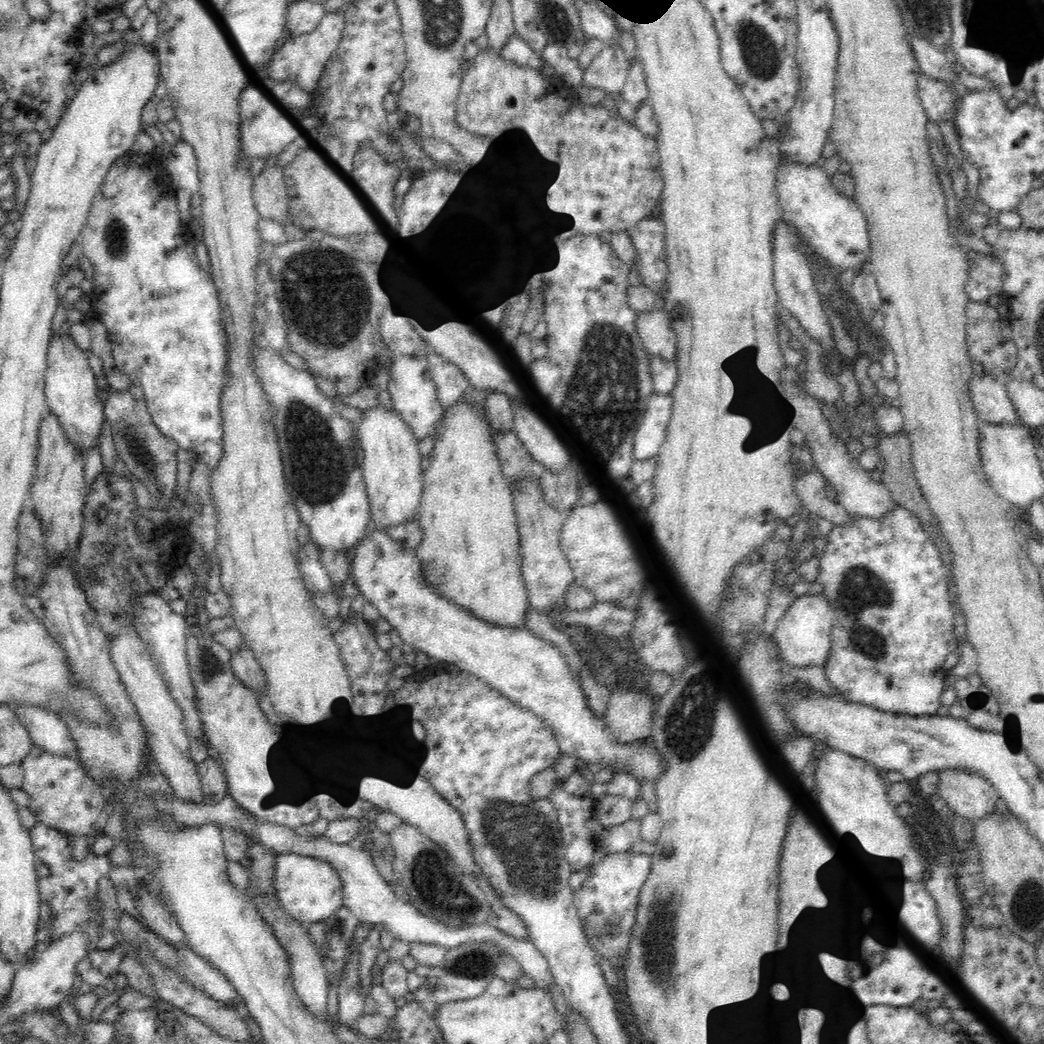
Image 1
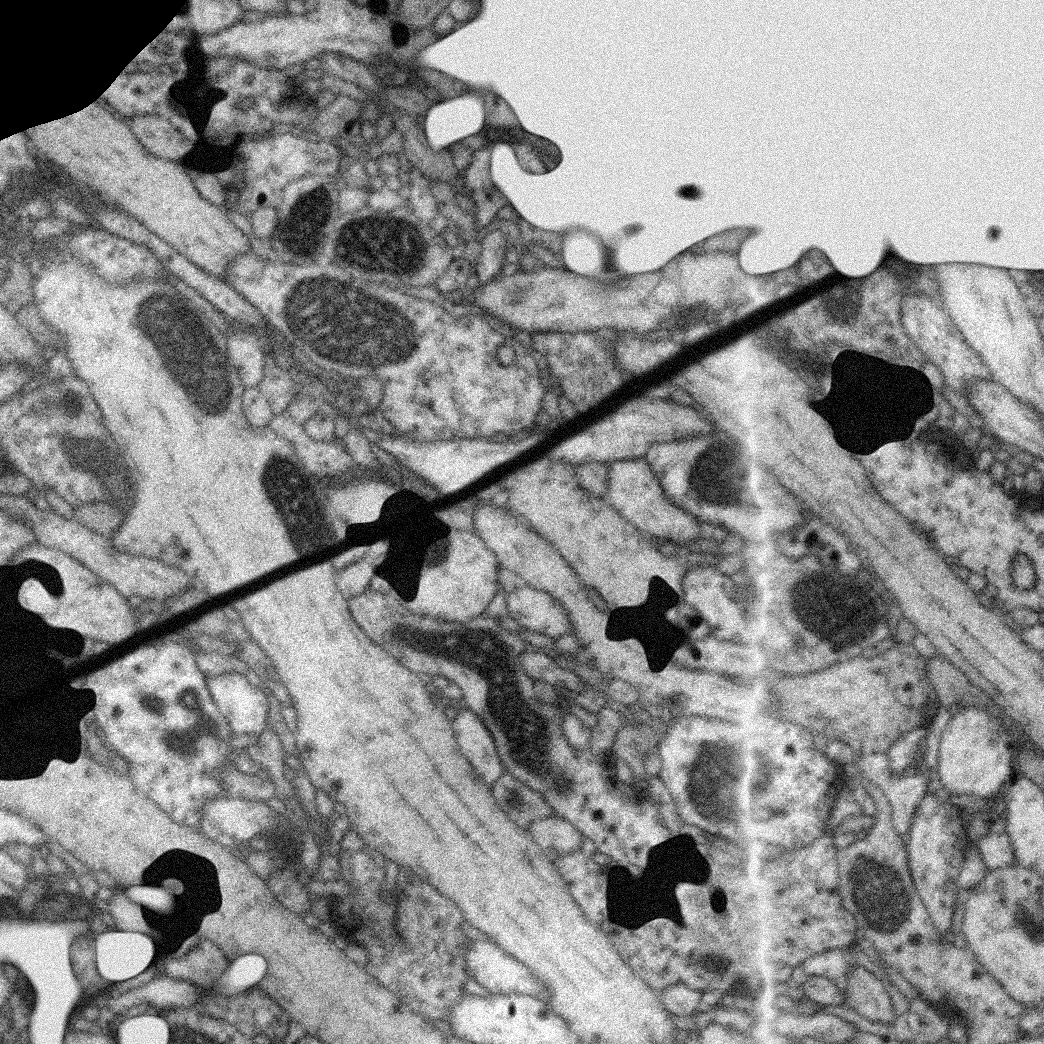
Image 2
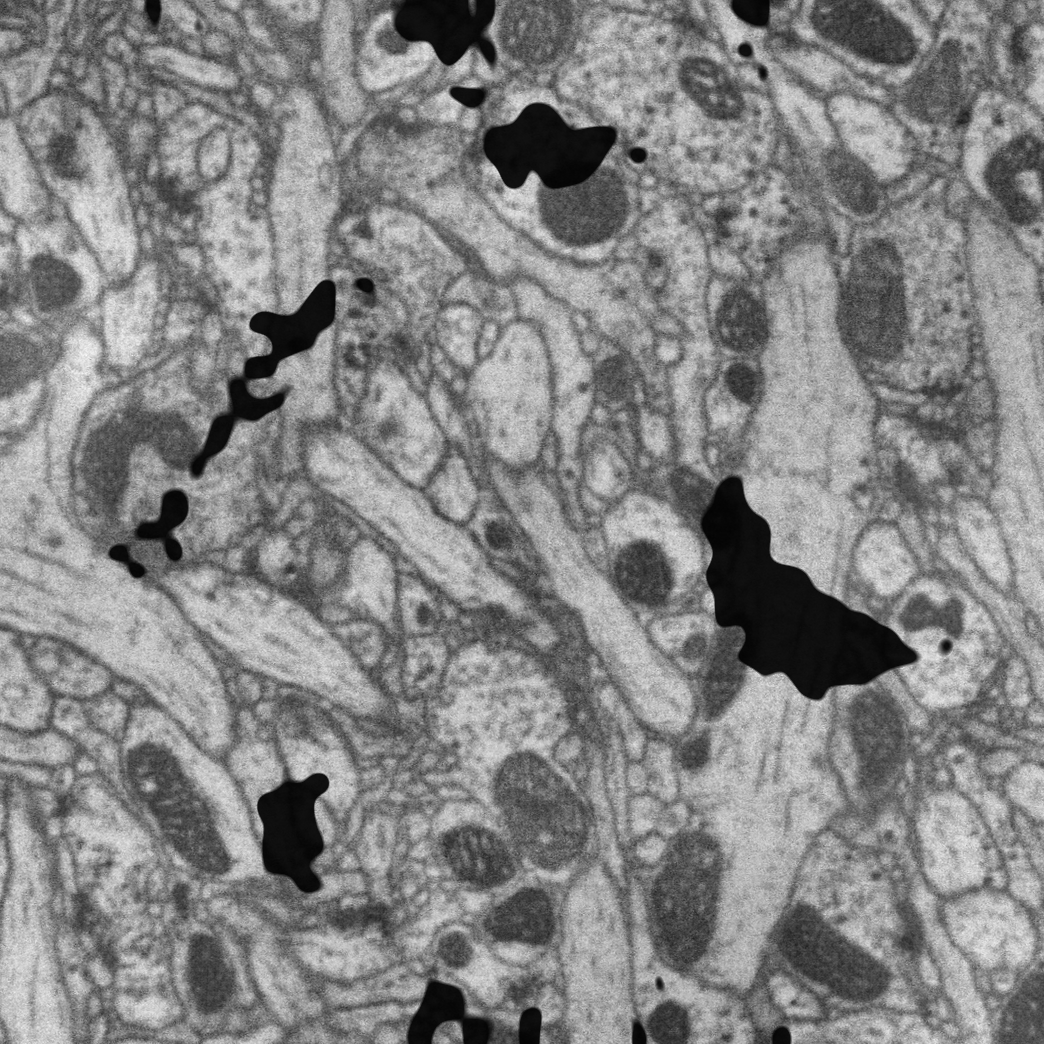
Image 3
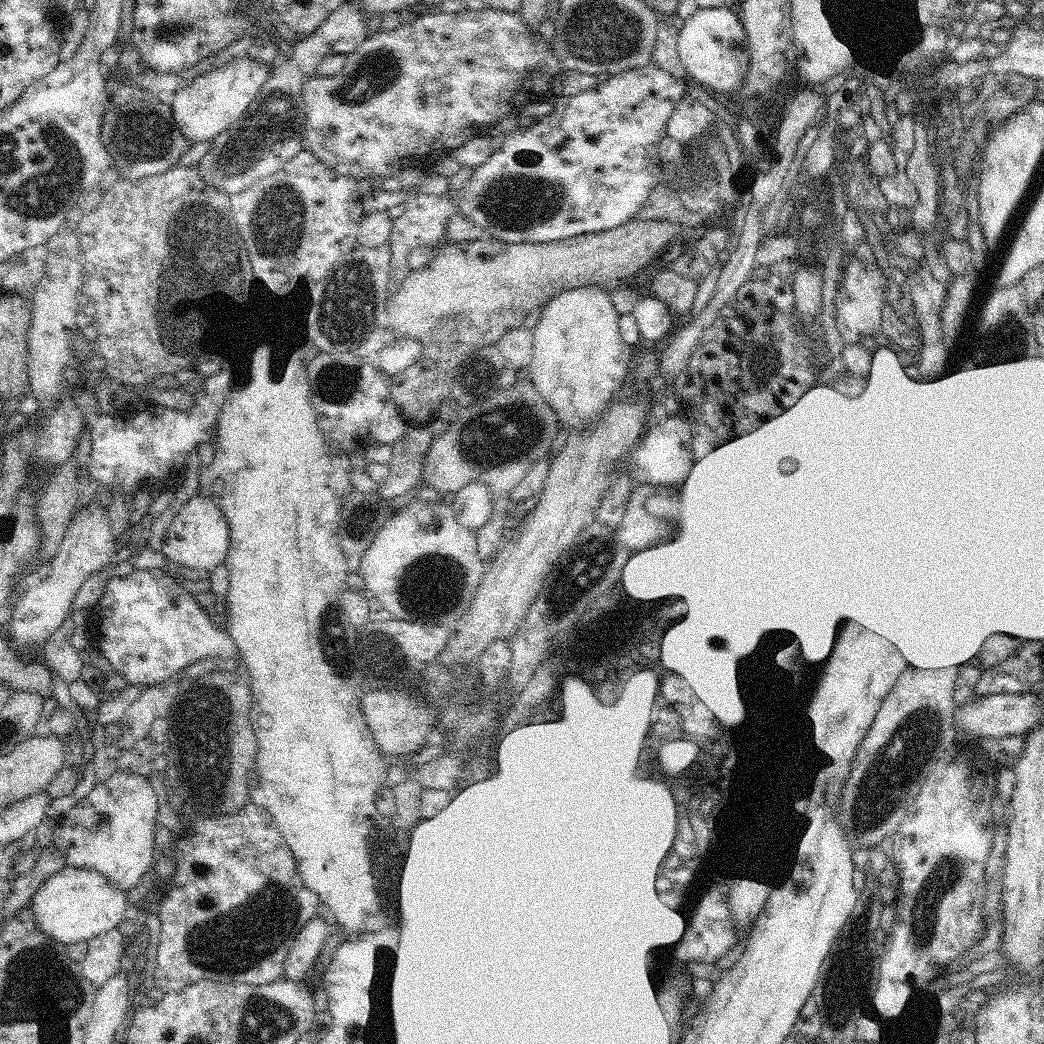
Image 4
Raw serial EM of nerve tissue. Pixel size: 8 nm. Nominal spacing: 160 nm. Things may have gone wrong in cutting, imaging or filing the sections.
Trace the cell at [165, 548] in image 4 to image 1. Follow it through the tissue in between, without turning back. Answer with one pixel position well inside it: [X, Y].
[804, 636]

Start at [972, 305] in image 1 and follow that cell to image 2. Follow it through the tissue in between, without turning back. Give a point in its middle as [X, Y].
[251, 1011]

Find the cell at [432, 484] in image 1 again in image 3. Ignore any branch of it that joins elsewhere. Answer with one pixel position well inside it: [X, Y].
[512, 392]

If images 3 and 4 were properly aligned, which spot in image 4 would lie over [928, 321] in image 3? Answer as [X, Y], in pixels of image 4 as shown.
[145, 296]

